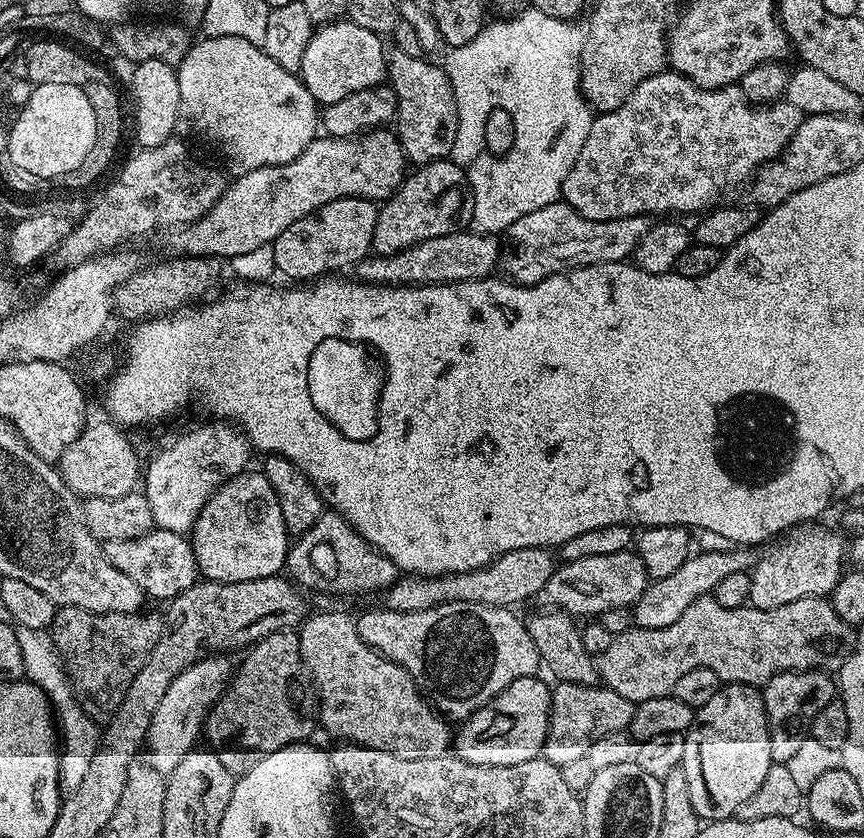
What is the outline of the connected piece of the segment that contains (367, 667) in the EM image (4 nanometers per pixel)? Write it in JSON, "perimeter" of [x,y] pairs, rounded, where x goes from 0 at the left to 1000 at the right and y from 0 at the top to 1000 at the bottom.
{"perimeter":[[[370,730],[358,734],[352,743],[345,751],[347,761],[347,784],[352,788],[352,795],[355,805],[361,805],[361,811],[366,815],[366,831],[370,834],[370,854],[368,850],[368,864],[376,869],[388,882],[394,885],[406,885],[409,888],[418,888],[420,893],[432,893],[433,895],[447,895],[451,900],[456,900],[461,905],[502,905],[503,902],[513,902],[521,893],[521,869],[519,874],[520,860],[510,857],[505,846],[495,839],[486,828],[486,822],[481,820],[481,815],[477,813],[477,805],[469,797],[461,795],[456,790],[451,790],[440,779],[434,778],[424,766],[419,766],[419,761],[412,751],[412,741],[405,734],[398,730]]]}

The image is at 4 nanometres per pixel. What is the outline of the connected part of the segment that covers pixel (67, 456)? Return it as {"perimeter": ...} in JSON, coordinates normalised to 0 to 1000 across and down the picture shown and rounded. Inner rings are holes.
{"perimeter":[[[119,500],[112,506],[98,505],[95,518],[81,527],[67,550],[67,562],[74,579],[93,594],[141,594],[141,589],[159,586],[164,568],[164,549],[162,554],[156,537],[142,520],[145,517],[128,500]]]}

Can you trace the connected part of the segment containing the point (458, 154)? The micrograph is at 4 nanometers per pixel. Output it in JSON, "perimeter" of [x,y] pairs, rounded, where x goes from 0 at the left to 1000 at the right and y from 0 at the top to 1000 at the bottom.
{"perimeter":[[[605,12],[591,21],[576,21],[561,27],[560,35],[549,45],[549,50],[539,50],[539,55],[530,55],[517,64],[516,85],[521,93],[521,103],[525,107],[525,122],[530,131],[530,155],[525,165],[522,190],[525,195],[541,198],[542,220],[546,223],[546,260],[544,272],[547,277],[561,279],[583,279],[588,271],[604,255],[613,255],[613,251],[627,251],[627,246],[637,246],[649,237],[649,229],[639,229],[639,220],[634,220],[634,210],[630,210],[630,181],[625,181],[625,172],[611,172],[616,162],[606,162],[606,158],[597,158],[595,174],[584,186],[559,184],[561,180],[560,152],[563,136],[573,129],[583,129],[594,136],[603,132],[602,124],[616,124],[613,136],[627,160],[632,165],[641,165],[641,169],[671,169],[671,158],[683,160],[683,150],[688,142],[688,130],[671,111],[671,66],[676,54],[675,32],[661,24],[637,21],[619,12]]]}

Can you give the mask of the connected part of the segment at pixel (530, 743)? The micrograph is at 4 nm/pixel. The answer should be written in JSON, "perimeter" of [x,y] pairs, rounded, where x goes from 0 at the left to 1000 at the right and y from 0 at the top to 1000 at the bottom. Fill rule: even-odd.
{"perimeter":[[[624,805],[600,809],[586,819],[565,840],[559,840],[552,850],[546,851],[536,860],[532,870],[525,874],[525,897],[534,907],[545,912],[563,914],[595,914],[600,909],[622,906],[630,896],[630,883],[634,879],[637,863],[637,841],[639,828],[635,817],[625,813]]]}

